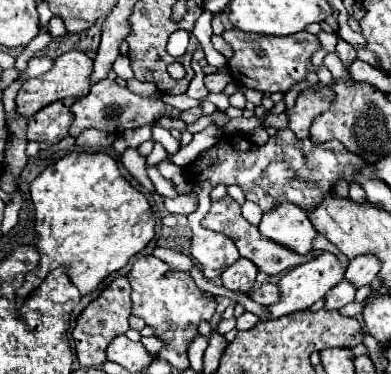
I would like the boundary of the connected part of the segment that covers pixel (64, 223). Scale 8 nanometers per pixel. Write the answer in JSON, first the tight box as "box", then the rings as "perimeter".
{"box":[19,153,155,305],"perimeter":[[[65,153],[59,157],[53,165],[49,165],[31,185],[31,199],[35,205],[35,217],[37,217],[37,251],[41,255],[41,261],[35,271],[29,271],[25,275],[25,283],[19,287],[19,305],[23,299],[37,289],[49,271],[57,267],[69,267],[69,277],[73,285],[83,293],[91,293],[97,289],[97,285],[109,277],[113,271],[125,267],[125,263],[137,255],[141,249],[147,247],[147,243],[155,235],[155,223],[149,215],[149,201],[147,197],[131,187],[131,183],[121,175],[117,159],[113,159],[107,153]]]}

